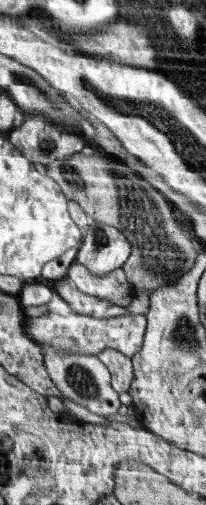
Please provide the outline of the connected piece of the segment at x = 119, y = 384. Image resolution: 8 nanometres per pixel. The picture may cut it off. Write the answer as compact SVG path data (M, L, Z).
M107 347L105 351L101 351L96 356L110 370L112 374L112 386L115 388L115 391L128 393L132 388L135 377L132 358L111 347Z

